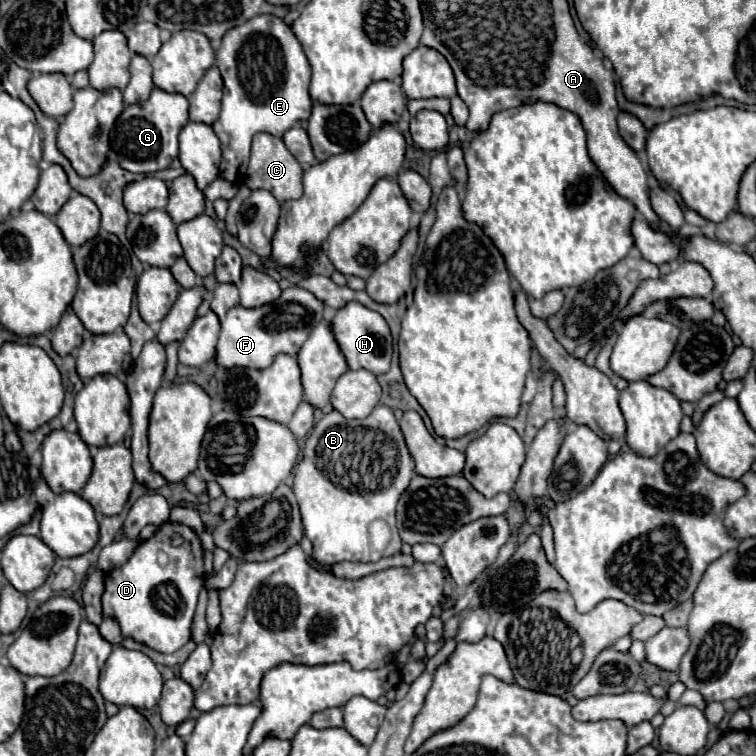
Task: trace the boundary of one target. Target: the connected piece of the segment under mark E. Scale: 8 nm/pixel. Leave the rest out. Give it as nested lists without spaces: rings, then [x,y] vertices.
[[[257,15],[255,19],[229,29],[221,39],[215,59],[225,81],[221,115],[213,123],[213,131],[217,133],[223,151],[219,177],[241,185],[253,135],[269,133],[281,137],[295,123],[309,119],[313,107],[307,91],[311,69],[291,27],[275,15]]]

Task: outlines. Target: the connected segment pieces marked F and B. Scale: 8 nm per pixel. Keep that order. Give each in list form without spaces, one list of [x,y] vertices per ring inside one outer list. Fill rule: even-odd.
[[[289,287],[281,297],[269,305],[257,309],[245,309],[235,305],[227,311],[221,321],[219,343],[215,349],[215,363],[223,369],[231,367],[253,367],[267,369],[279,353],[297,355],[301,345],[307,341],[309,333],[323,319],[323,303],[309,291],[301,287]]]
[[[377,405],[373,413],[361,421],[359,419],[349,421],[339,411],[333,409],[321,421],[317,421],[305,441],[303,459],[297,463],[295,479],[293,479],[293,493],[301,509],[305,537],[309,537],[313,543],[315,559],[319,563],[333,565],[341,561],[367,563],[367,561],[379,561],[383,557],[397,555],[401,551],[401,537],[395,525],[395,507],[413,475],[415,475],[413,459],[407,451],[399,423],[389,407]],[[377,521],[383,521],[387,525],[389,539],[385,539],[385,545],[381,545],[383,541],[379,541],[373,535],[373,525]]]

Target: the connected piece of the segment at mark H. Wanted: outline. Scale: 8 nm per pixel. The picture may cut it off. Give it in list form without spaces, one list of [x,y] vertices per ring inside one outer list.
[[[347,303],[345,307],[337,309],[337,313],[333,315],[331,323],[331,331],[335,335],[335,341],[339,343],[339,349],[343,351],[343,357],[347,359],[349,369],[367,369],[375,375],[385,373],[389,369],[391,363],[391,353],[393,353],[393,341],[391,341],[391,333],[389,333],[389,325],[385,323],[385,319],[367,309],[361,303]]]

